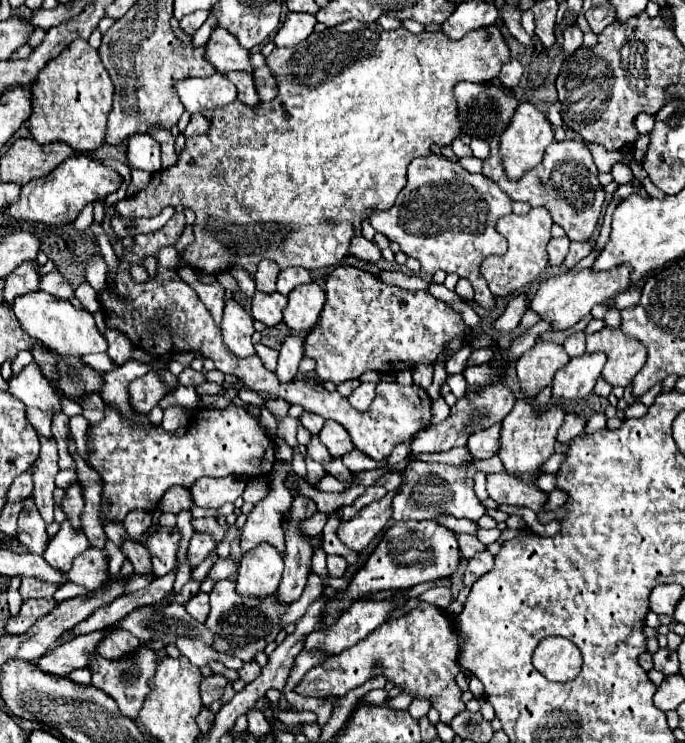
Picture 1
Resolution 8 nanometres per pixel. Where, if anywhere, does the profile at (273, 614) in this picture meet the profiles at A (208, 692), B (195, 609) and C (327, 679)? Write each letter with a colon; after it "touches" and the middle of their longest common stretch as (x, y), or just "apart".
A: apart
B: touches (209, 608)
C: apart

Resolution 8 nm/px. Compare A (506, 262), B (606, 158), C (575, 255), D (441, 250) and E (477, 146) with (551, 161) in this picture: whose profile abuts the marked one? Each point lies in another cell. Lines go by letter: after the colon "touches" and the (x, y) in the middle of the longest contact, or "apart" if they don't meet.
A: touches (546, 209)
B: touches (591, 155)
C: touches (579, 241)
D: touches (499, 186)
E: touches (489, 151)

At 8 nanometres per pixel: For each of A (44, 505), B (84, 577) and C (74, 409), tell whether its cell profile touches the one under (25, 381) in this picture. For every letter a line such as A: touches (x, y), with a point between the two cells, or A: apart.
A: touches (45, 437)
B: apart
C: touches (59, 399)

